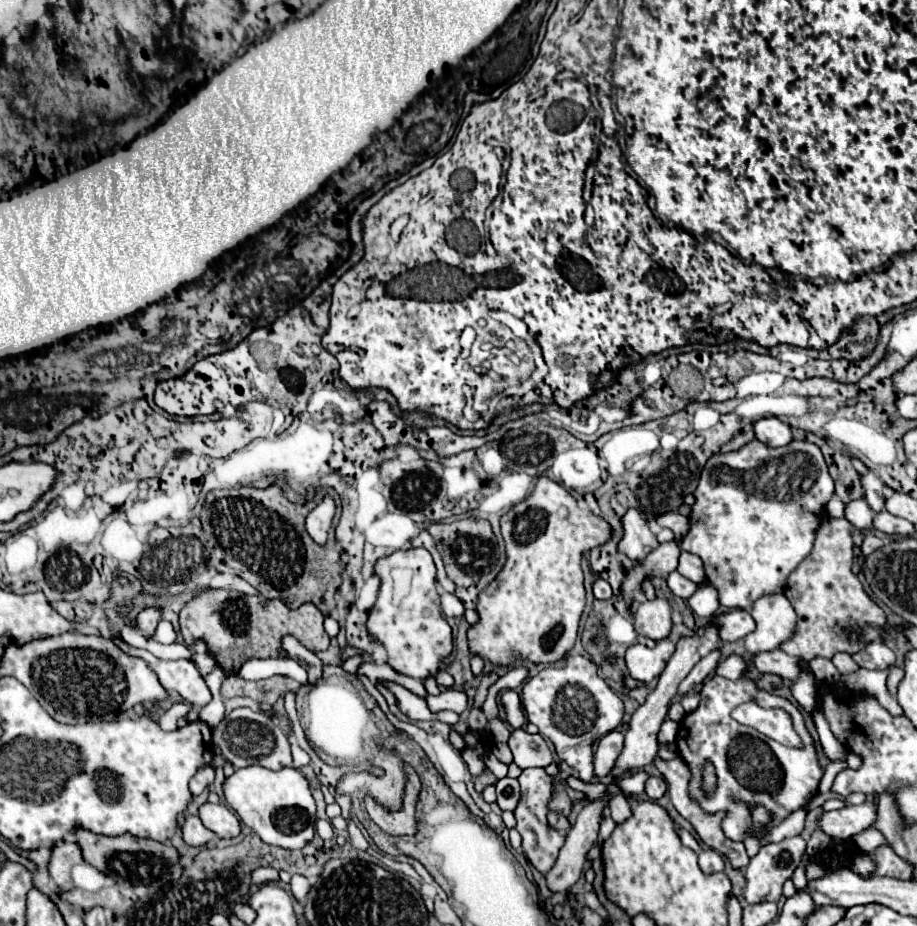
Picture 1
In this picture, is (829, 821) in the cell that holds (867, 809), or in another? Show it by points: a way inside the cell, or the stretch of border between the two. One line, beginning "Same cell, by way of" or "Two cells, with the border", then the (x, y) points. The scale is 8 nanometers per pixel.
Same cell, by way of (848, 816)

